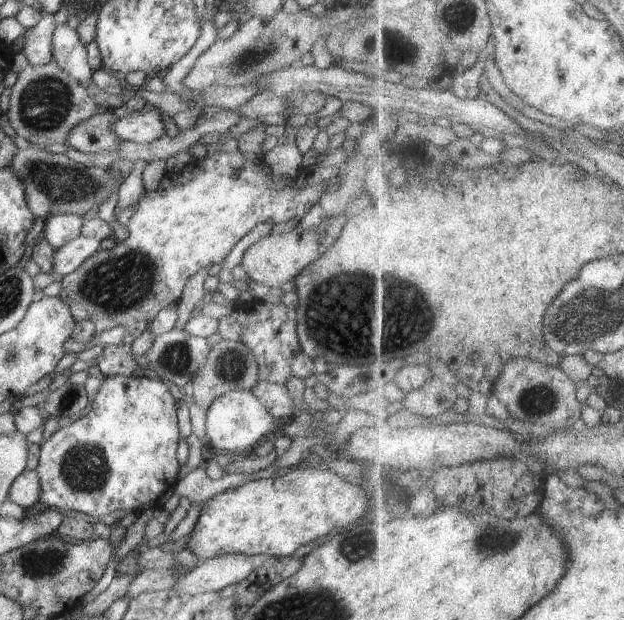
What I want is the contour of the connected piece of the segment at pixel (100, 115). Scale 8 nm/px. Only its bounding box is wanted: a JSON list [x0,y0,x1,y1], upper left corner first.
[65,110,123,154]

